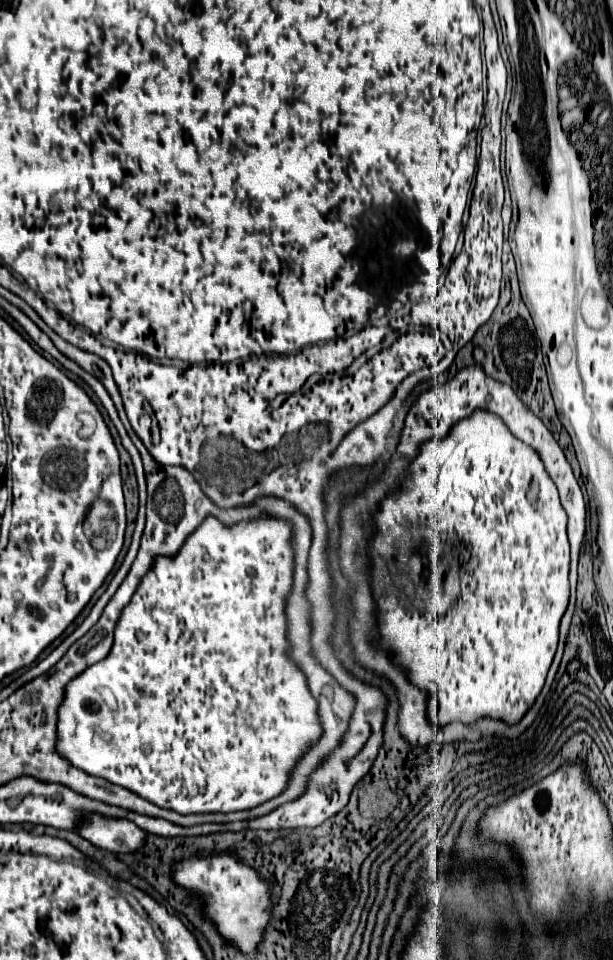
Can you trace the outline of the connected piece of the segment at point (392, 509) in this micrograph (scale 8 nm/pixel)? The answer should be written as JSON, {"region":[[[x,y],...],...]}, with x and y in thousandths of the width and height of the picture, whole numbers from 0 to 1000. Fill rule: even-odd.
{"region":[[[777,425],[763,435],[757,435],[757,438],[750,438],[750,440],[744,440],[737,446],[734,446],[734,450],[731,450],[731,454],[724,456],[724,458],[698,458],[698,460],[692,460],[692,463],[685,463],[685,469],[682,469],[682,475],[669,481],[669,485],[666,485],[666,490],[662,490],[662,496],[659,496],[659,502],[656,502],[656,506],[646,510],[641,515],[630,517],[630,520],[625,521],[612,533],[604,535],[604,548],[610,550],[607,552],[607,557],[604,563],[600,563],[600,575],[605,580],[605,586],[600,591],[600,595],[605,600],[605,610],[608,615],[608,621],[615,633],[613,638],[613,656],[617,656],[617,665],[610,667],[610,675],[613,677],[620,677],[620,679],[630,679],[630,681],[636,681],[639,683],[639,692],[643,694],[649,694],[649,696],[656,696],[659,698],[659,702],[666,704],[666,708],[669,708],[669,713],[675,715],[675,717],[682,717],[682,719],[688,719],[688,721],[695,721],[698,723],[698,748],[705,750],[705,754],[711,756],[711,758],[724,758],[724,756],[731,756],[731,754],[737,754],[737,752],[754,752],[754,754],[773,754],[773,752],[780,752],[783,748],[812,748],[812,750],[819,750],[822,754],[829,754],[829,756],[838,756],[838,754],[845,754],[855,746],[858,746],[858,742],[865,740],[865,735],[874,731],[874,727],[881,725],[881,721],[884,721],[884,717],[887,717],[887,710],[891,710],[891,704],[894,704],[894,698],[897,698],[897,692],[900,692],[900,688],[904,688],[904,681],[907,681],[907,675],[910,675],[910,660],[914,660],[914,646],[917,646],[917,642],[920,642],[920,638],[923,638],[923,633],[927,633],[927,627],[930,627],[930,604],[927,604],[927,596],[930,596],[930,565],[927,565],[927,554],[923,554],[923,546],[927,546],[927,535],[923,535],[923,531],[917,529],[917,525],[914,525],[914,515],[910,515],[910,508],[907,508],[907,504],[904,504],[904,500],[897,498],[897,494],[894,494],[894,490],[891,490],[891,485],[887,485],[887,481],[881,479],[881,473],[868,467],[868,465],[861,465],[861,463],[855,463],[852,458],[845,458],[842,454],[835,454],[835,450],[832,450],[832,446],[822,442],[822,438],[816,438],[816,433],[809,433],[809,431],[803,431],[803,429],[793,429],[793,427],[786,427],[786,425]],[[653,547],[664,547],[666,549],[674,548],[693,548],[705,550],[710,554],[721,554],[726,557],[732,556],[732,563],[742,568],[739,572],[739,579],[744,580],[750,585],[750,623],[747,623],[747,627],[744,629],[737,629],[734,631],[734,635],[731,635],[731,642],[724,644],[724,646],[715,646],[708,640],[698,640],[697,636],[688,635],[674,635],[666,636],[664,630],[670,630],[670,623],[666,619],[662,613],[657,615],[649,615],[644,608],[644,605],[649,602],[666,602],[666,604],[675,604],[679,608],[685,608],[682,604],[685,604],[685,600],[688,600],[688,594],[692,594],[692,585],[688,585],[688,581],[685,581],[685,577],[675,577],[675,579],[669,579],[666,575],[653,575],[648,578],[648,572],[654,570],[661,570],[664,567],[664,561],[661,559],[649,558],[649,550]],[[623,607],[628,608],[625,616],[633,618],[633,621],[626,624],[623,623],[620,618],[620,613],[623,611]]]}

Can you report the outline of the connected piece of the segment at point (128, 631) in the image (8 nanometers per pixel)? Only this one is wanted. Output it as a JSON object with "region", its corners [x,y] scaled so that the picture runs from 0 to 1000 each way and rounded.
{"region":[[[336,540],[326,550],[307,558],[303,569],[281,581],[271,583],[261,579],[248,596],[235,600],[222,623],[202,633],[192,650],[183,679],[166,688],[145,694],[108,717],[108,727],[98,738],[98,788],[117,794],[124,800],[144,804],[147,808],[170,810],[183,817],[222,825],[235,833],[261,842],[274,842],[294,848],[323,848],[323,846],[385,846],[405,844],[440,829],[450,829],[463,823],[470,815],[470,804],[480,794],[506,779],[506,775],[522,767],[522,752],[515,744],[515,729],[506,725],[496,702],[470,688],[467,683],[467,650],[463,635],[467,623],[476,614],[480,583],[473,571],[473,548],[450,540],[421,540],[414,544],[392,544],[388,548],[369,550],[352,540]]]}

